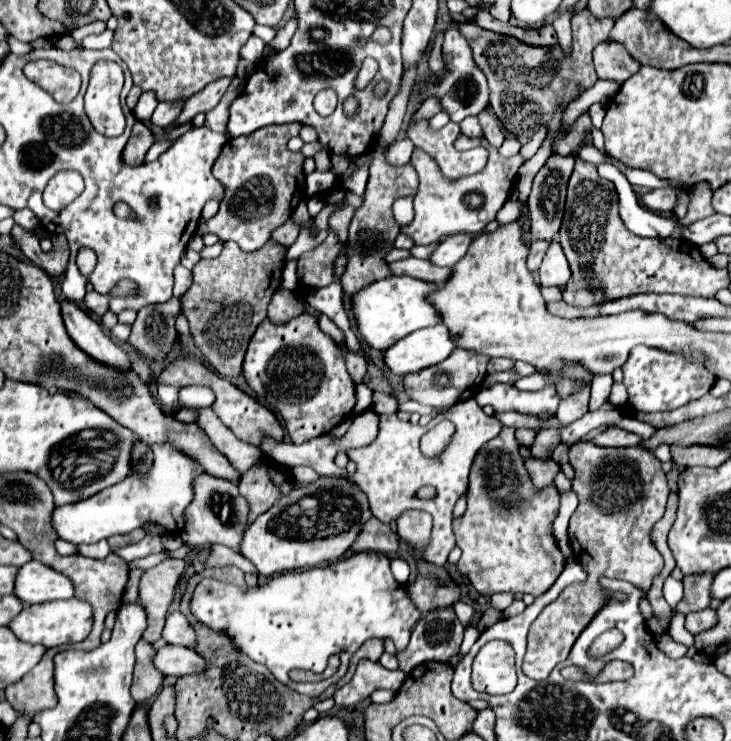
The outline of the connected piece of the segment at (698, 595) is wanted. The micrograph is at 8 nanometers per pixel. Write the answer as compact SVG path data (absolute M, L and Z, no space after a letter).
M712 572L686 574L682 578L682 582L684 582L684 598L676 606L676 610L682 612L682 614L690 614L690 612L708 608L710 602L712 602L712 596L710 596L710 584L712 584L712 580L714 580Z

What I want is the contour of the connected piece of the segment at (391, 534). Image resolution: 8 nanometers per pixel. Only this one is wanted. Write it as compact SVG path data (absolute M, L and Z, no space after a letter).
M370 518L370 522L362 528L358 540L352 544L352 550L364 552L364 550L374 550L374 552L398 552L398 534L390 528L390 524L382 524L376 518Z

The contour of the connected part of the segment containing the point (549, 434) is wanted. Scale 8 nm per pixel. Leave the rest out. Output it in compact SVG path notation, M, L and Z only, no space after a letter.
M542 430L530 450L536 458L548 460L551 459L552 448L561 442L560 433L556 430Z

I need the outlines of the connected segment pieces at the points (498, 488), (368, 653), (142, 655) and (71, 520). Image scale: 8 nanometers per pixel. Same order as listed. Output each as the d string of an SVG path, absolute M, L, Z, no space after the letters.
M502 428L496 438L480 448L470 470L468 508L462 518L454 520L456 544L462 550L458 570L468 576L480 594L492 596L494 592L522 592L536 598L550 590L566 564L562 550L554 540L554 532L550 532L550 524L554 522L554 516L558 516L558 496L560 494L552 484L546 488L536 488L532 484L532 478L524 466L524 458L520 456L520 444L514 428Z
M378 638L366 640L366 642L364 642L364 644L362 644L362 646L356 650L356 654L354 654L354 656L352 656L352 660L350 660L350 676L352 676L352 672L354 672L354 668L356 668L356 664L358 664L358 660L360 660L360 658L378 660L382 652L384 652L382 640L378 640Z
M140 640L136 644L136 666L134 666L134 682L130 688L130 694L140 704L148 698L152 698L156 692L160 692L164 676L154 668L154 648L152 644Z
M170 442L150 446L154 458L146 474L134 472L120 484L114 484L76 504L58 506L52 514L52 526L60 538L72 544L92 544L116 534L130 534L146 524L158 524L162 530L176 534L184 528L184 512L194 498L194 476L206 472L192 456L178 452Z

